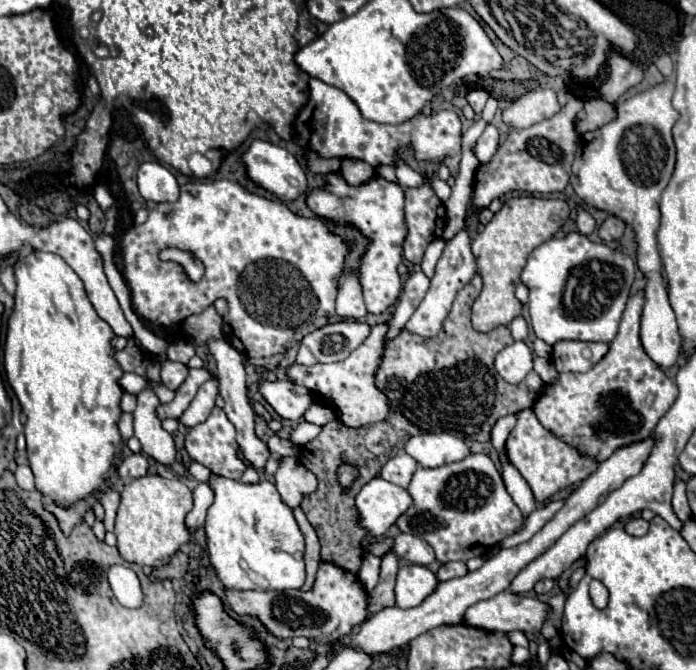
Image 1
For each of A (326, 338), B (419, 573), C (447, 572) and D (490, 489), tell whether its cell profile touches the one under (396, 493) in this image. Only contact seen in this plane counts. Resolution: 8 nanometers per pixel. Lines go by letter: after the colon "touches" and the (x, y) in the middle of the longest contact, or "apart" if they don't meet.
A: apart
B: apart
C: apart
D: touches (407, 508)

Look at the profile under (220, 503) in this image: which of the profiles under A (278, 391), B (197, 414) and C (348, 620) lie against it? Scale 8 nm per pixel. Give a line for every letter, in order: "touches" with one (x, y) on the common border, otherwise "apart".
A: apart
B: apart
C: touches (263, 589)

